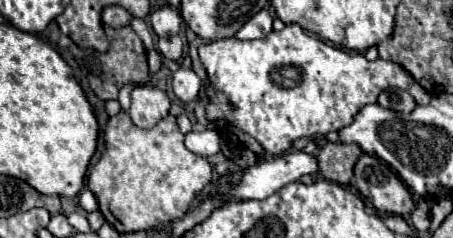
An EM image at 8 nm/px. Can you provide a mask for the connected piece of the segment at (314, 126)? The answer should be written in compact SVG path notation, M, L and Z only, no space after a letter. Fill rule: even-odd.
M295 23L287 25L283 31L271 31L267 37L257 41L241 41L235 37L211 41L199 47L199 59L215 89L215 95L205 105L205 119L225 119L231 127L255 137L269 151L267 155L285 153L291 147L291 141L297 137L313 137L315 133L325 135L329 131L339 131L353 121L353 115L363 105L377 103L377 95L387 87L409 91L417 105L427 105L431 101L431 95L417 81L413 81L413 77L409 77L401 65L385 59L367 61L363 53L343 51L327 45Z

